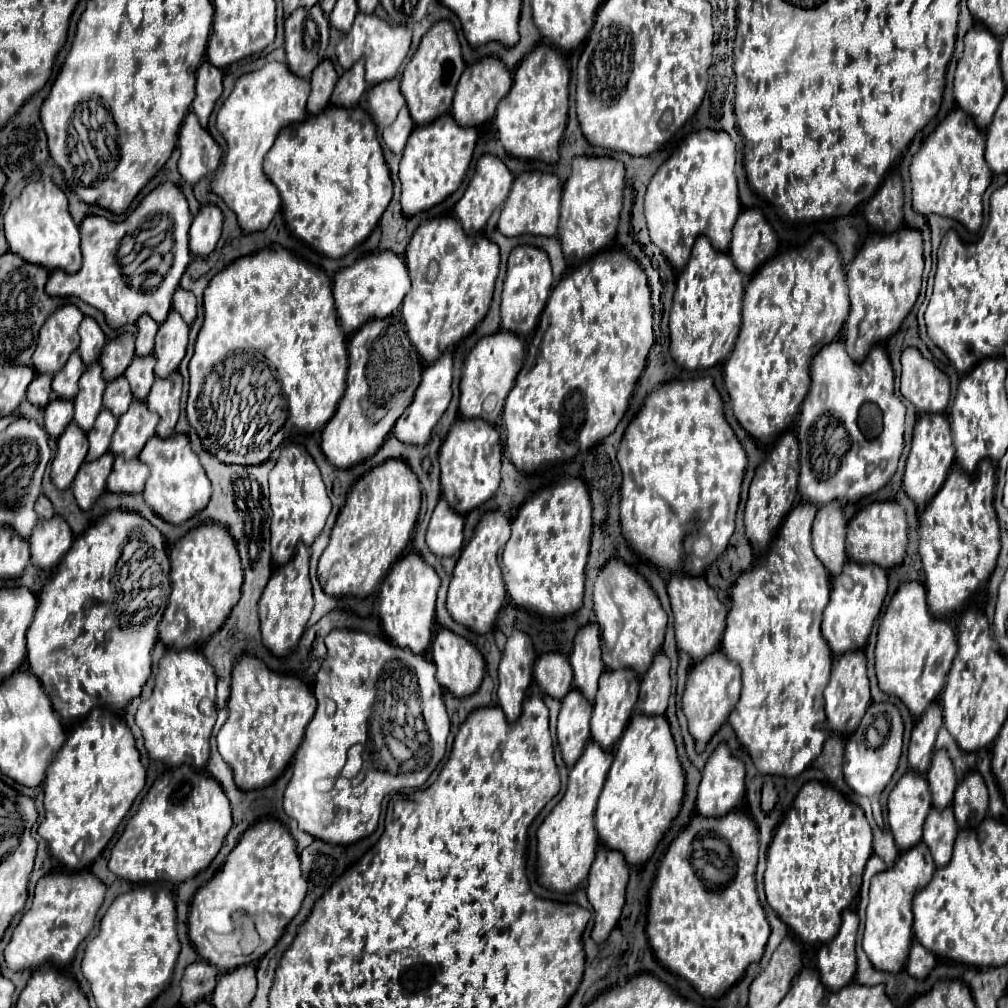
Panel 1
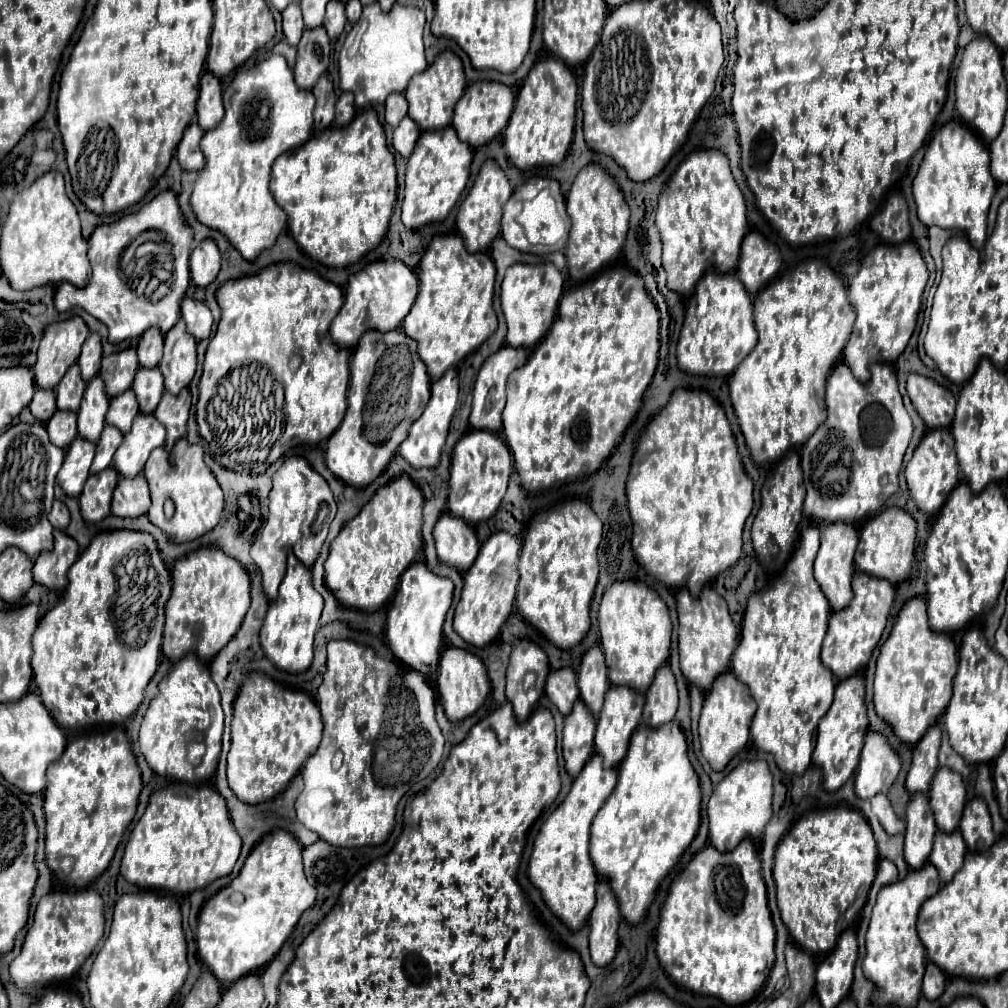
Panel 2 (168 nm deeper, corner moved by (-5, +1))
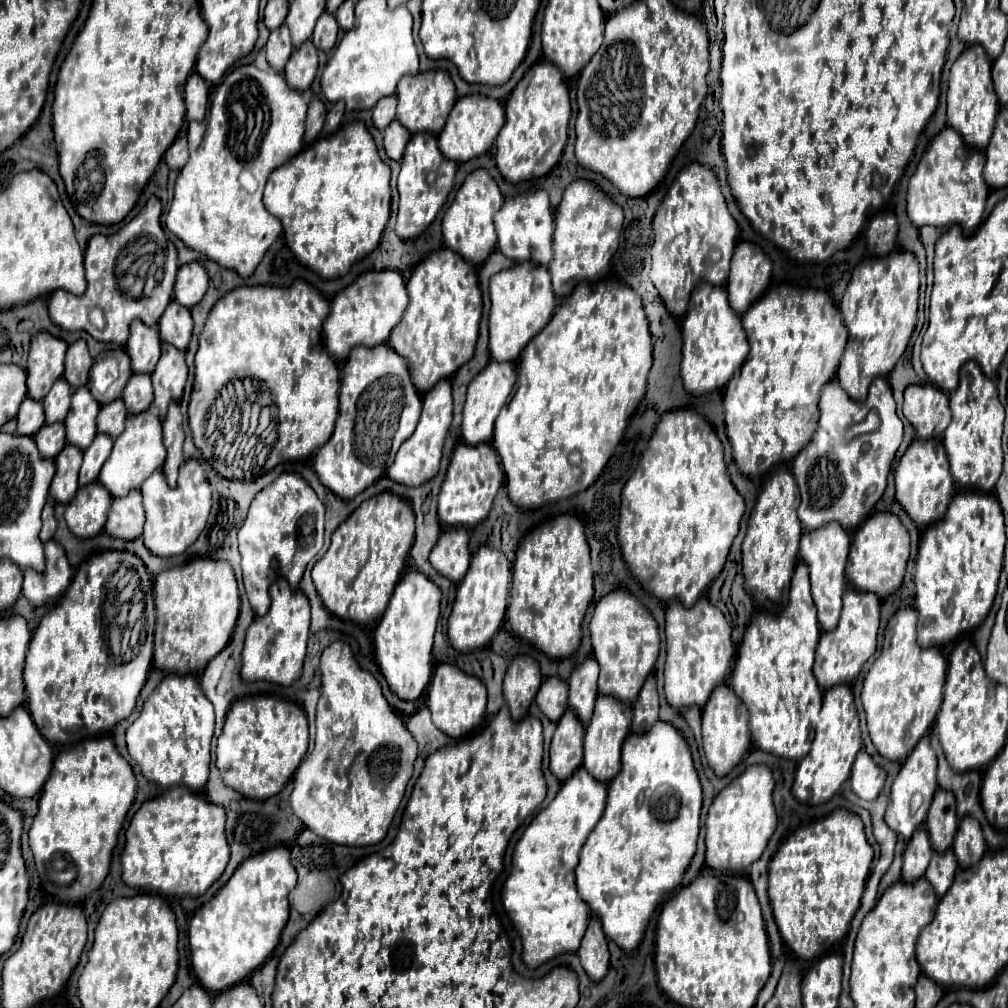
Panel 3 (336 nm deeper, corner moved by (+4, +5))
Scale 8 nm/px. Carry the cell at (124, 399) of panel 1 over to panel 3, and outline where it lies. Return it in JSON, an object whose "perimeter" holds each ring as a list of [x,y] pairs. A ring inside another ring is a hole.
{"perimeter":[[[116,399],[108,405],[102,405],[100,413],[98,413],[98,431],[110,433],[110,437],[116,439],[124,429],[124,419],[126,419],[126,409],[124,409],[122,399]]]}

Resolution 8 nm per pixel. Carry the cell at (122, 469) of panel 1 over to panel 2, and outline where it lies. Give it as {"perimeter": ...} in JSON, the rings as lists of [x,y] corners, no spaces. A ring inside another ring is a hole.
{"perimeter":[[[143,475],[135,479],[119,479],[111,503],[111,513],[115,517],[137,519],[141,515],[147,515],[149,507],[151,507],[151,493],[147,479]]]}

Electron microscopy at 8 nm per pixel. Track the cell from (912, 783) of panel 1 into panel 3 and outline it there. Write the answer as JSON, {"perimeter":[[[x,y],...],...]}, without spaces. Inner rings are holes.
{"perimeter":[[[918,827],[912,835],[912,839],[906,843],[904,849],[904,865],[902,865],[902,879],[910,881],[914,877],[922,877],[926,871],[926,865],[930,861],[930,837],[924,827]]]}

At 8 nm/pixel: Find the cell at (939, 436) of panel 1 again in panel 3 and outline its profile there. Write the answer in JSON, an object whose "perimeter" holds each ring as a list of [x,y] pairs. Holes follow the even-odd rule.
{"perimeter":[[[914,439],[896,467],[896,499],[900,501],[900,505],[908,511],[916,525],[924,527],[930,525],[930,521],[938,521],[938,517],[946,513],[946,505],[952,495],[954,479],[942,439]]]}

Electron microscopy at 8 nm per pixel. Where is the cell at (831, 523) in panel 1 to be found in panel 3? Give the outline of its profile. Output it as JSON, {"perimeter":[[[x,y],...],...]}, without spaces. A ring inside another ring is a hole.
{"perimeter":[[[828,523],[820,529],[808,531],[802,535],[800,541],[800,555],[810,565],[810,583],[812,583],[812,597],[818,607],[818,621],[822,629],[834,629],[842,611],[842,593],[846,587],[844,567],[850,549],[850,533],[842,529],[838,523]]]}

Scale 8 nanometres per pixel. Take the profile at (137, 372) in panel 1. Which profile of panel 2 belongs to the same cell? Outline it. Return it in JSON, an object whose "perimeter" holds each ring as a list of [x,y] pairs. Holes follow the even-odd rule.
{"perimeter":[[[141,367],[133,381],[133,391],[139,401],[141,413],[153,413],[163,395],[163,375],[159,369],[145,369]]]}

